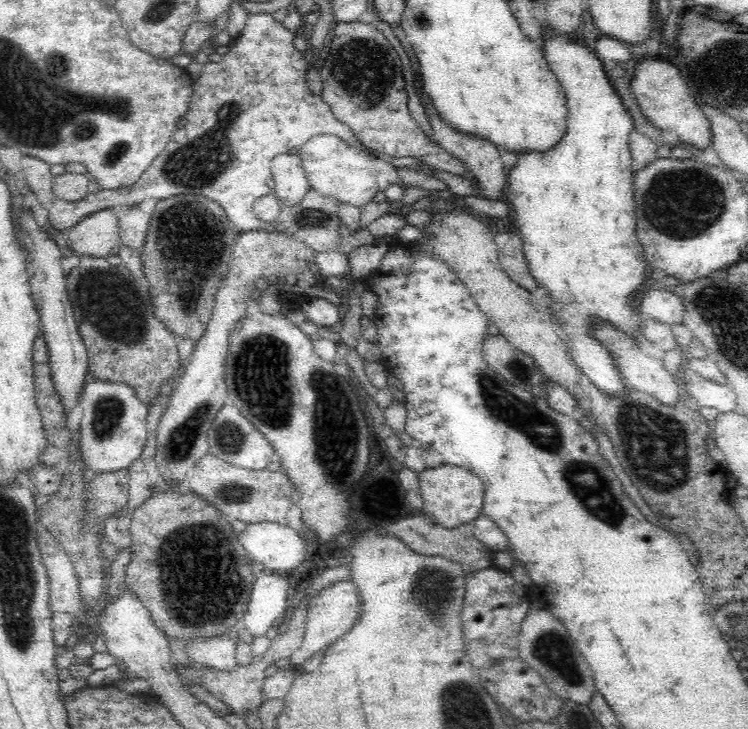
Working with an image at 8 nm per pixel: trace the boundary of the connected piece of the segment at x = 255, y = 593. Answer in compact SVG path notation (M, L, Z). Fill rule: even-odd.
M261 568L255 570L250 600L243 616L245 628L250 635L273 635L285 614L288 587L287 574Z

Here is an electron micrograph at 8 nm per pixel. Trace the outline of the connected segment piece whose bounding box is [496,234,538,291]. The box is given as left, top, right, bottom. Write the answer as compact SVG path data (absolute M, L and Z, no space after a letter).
M496 234L499 261L506 274L522 288L534 291L538 283L530 275L530 267L523 250L523 241L514 234Z

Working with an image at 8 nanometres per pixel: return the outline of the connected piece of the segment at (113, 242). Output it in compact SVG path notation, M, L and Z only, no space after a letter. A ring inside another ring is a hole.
M100 210L86 220L80 220L66 233L68 247L74 252L74 259L80 256L107 258L115 246L120 246L117 217L111 210Z

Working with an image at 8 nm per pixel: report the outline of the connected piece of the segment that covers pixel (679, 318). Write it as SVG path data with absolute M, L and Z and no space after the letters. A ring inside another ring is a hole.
M660 286L652 287L642 296L637 311L670 327L675 324L682 325L685 316L681 296L671 292L668 287L660 288Z

